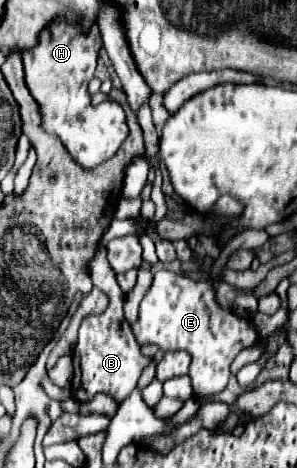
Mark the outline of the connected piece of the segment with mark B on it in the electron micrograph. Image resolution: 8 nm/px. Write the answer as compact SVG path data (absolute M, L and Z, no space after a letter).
M105 246L97 248L97 254L89 264L89 274L91 274L93 284L97 288L101 288L109 296L111 302L103 314L89 315L81 322L79 340L73 348L73 364L75 364L73 396L79 402L89 402L95 394L105 392L111 398L115 398L117 402L121 402L135 390L143 368L147 368L147 364L151 364L153 358L147 358L141 354L139 344L135 342L135 336L131 332L131 326L127 324L127 320L123 316L125 294L121 292L121 288L115 280L115 272L111 272L111 264L107 264L107 248Z

